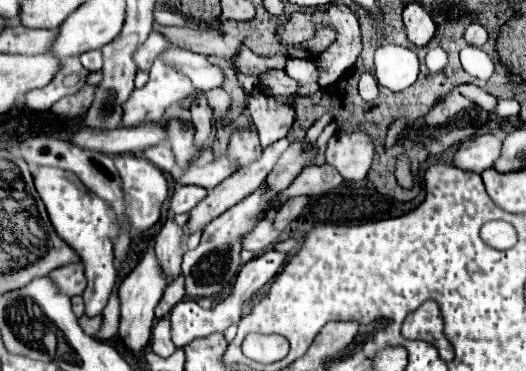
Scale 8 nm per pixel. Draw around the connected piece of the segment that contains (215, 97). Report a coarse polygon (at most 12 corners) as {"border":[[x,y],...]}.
{"border":[[208,91],[210,107],[220,127],[220,117],[228,111],[228,93]]}

